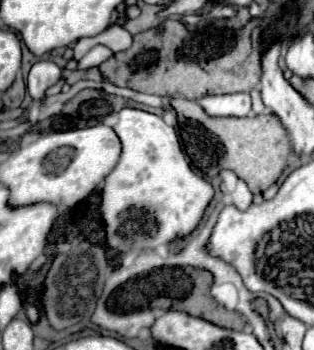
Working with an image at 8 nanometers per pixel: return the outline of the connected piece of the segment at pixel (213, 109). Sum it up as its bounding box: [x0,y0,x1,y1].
[199,93,251,117]

